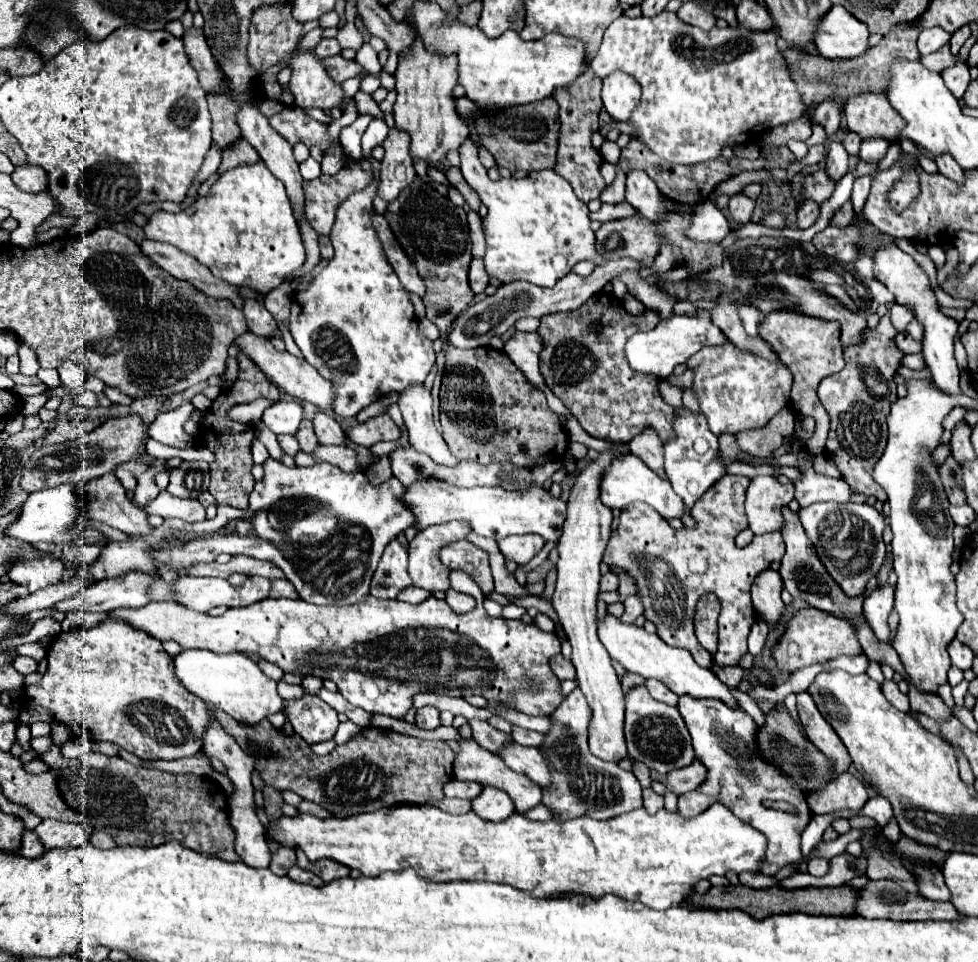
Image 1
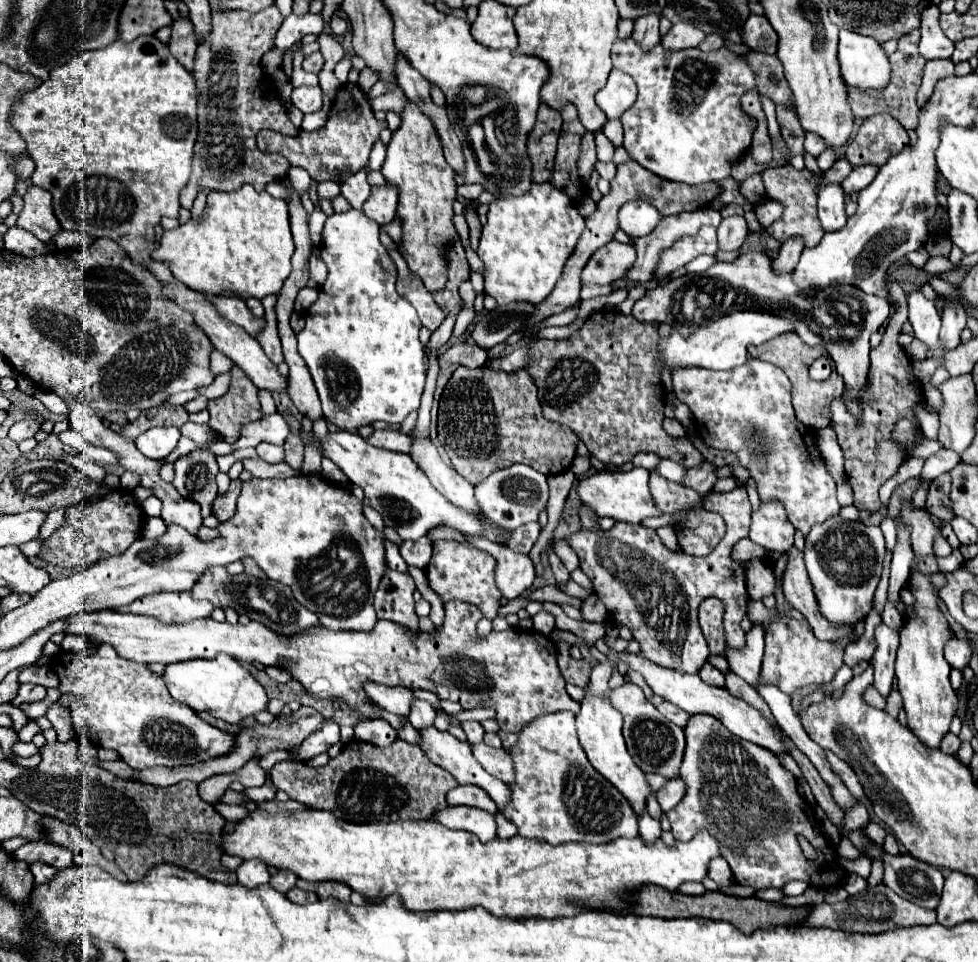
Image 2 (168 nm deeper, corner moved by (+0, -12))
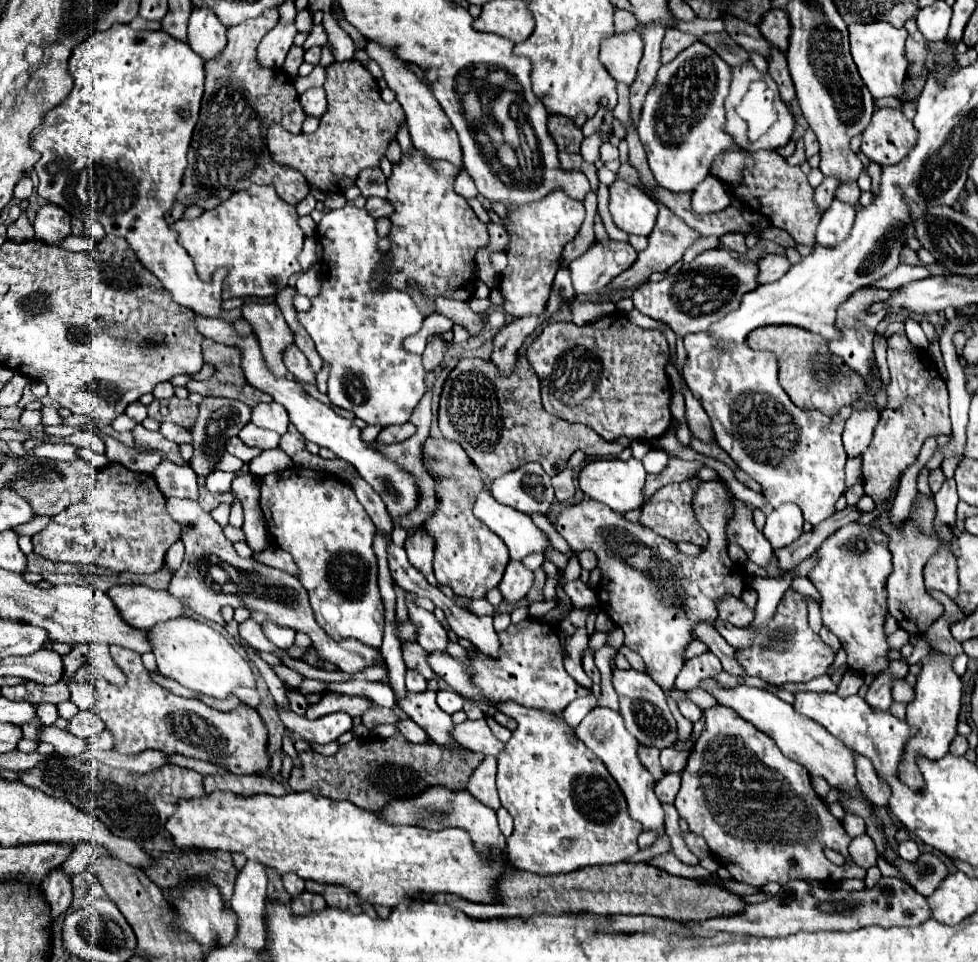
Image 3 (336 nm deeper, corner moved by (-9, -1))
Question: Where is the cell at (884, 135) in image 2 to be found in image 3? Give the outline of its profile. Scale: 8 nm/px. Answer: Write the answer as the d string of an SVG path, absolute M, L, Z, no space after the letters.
M876 109L862 133L862 153L880 167L896 165L908 157L918 133L900 109Z

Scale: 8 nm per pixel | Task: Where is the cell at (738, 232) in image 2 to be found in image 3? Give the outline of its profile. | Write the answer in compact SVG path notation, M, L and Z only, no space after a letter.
M730 233L730 235L722 235L722 237L720 237L720 241L722 241L726 247L730 247L732 251L736 251L736 253L740 253L740 255L744 255L744 253L748 251L744 239L746 239L746 237L740 235L740 233Z

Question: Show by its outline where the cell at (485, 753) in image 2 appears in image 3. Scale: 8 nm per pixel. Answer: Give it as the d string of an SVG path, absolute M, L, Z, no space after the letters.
M478 719L478 721L464 721L460 725L454 725L450 729L450 735L466 749L470 751L478 751L478 753L484 753L484 755L492 755L492 757L498 757L498 753L502 751L504 743L498 741L486 719Z

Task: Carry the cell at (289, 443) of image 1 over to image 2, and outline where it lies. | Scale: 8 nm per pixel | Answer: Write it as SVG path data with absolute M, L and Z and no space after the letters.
M261 442L257 446L257 454L261 460L269 462L269 464L277 464L277 462L283 462L285 460L285 450L283 446L275 446L275 444L267 444L267 442Z

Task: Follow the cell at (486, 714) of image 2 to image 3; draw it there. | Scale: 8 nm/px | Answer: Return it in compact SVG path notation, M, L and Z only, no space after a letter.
M438 691L438 707L442 711L446 711L448 715L460 711L462 703L464 703L464 699L456 691Z

